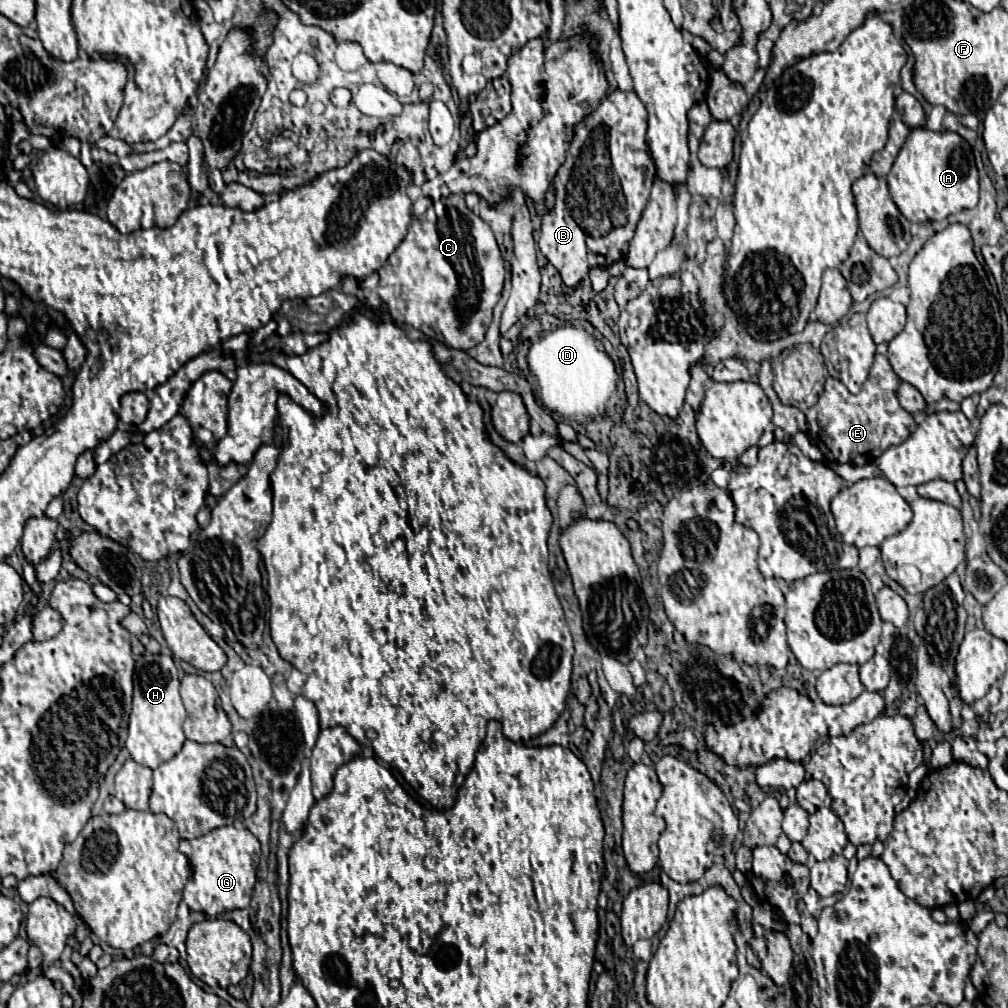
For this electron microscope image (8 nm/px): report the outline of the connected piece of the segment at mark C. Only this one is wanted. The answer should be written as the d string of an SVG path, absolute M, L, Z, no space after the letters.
M453 196L447 200L443 214L441 210L437 210L437 206L433 206L425 214L411 220L409 232L401 246L391 254L391 258L387 258L379 275L378 271L374 272L367 280L359 283L356 296L360 302L365 302L365 305L376 312L387 304L389 314L397 322L405 324L407 320L409 326L421 330L425 336L441 342L447 348L469 350L485 338L485 332L491 324L493 306L501 298L503 276L503 258L497 248L495 236L491 234L491 228L465 206L463 196Z

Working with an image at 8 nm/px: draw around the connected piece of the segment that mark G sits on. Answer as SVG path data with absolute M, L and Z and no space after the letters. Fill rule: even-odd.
M221 826L205 836L181 840L179 850L189 858L189 864L193 868L193 878L185 884L182 894L182 900L189 906L189 910L216 917L217 914L249 906L261 848L259 840L247 828Z

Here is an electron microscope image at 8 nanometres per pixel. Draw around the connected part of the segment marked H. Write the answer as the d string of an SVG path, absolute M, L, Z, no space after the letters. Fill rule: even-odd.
M147 652L135 662L133 686L133 710L129 717L129 736L125 748L137 764L149 766L153 770L159 764L169 762L185 742L185 706L179 696L179 670L175 668L171 656Z

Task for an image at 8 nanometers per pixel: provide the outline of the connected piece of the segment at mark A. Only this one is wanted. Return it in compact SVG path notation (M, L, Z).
M913 128L903 144L887 184L893 202L909 222L941 222L949 214L975 208L979 200L977 166L971 146L955 132L931 132Z

